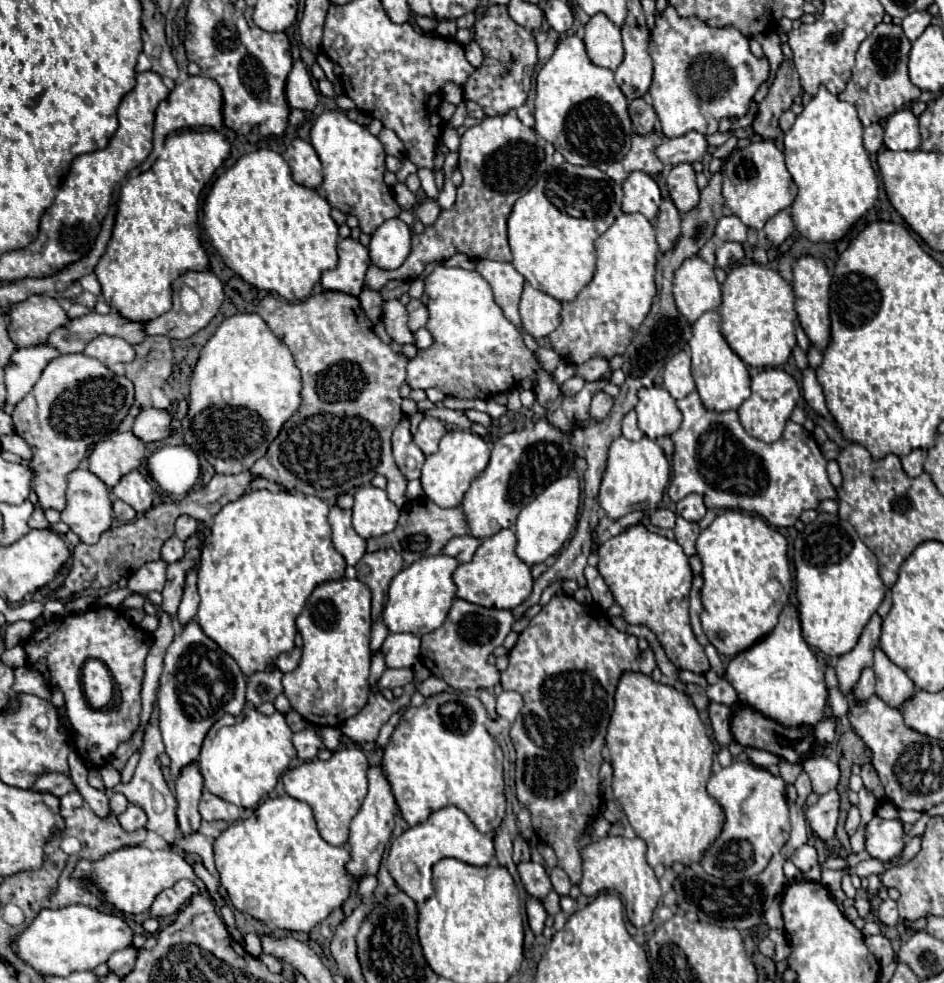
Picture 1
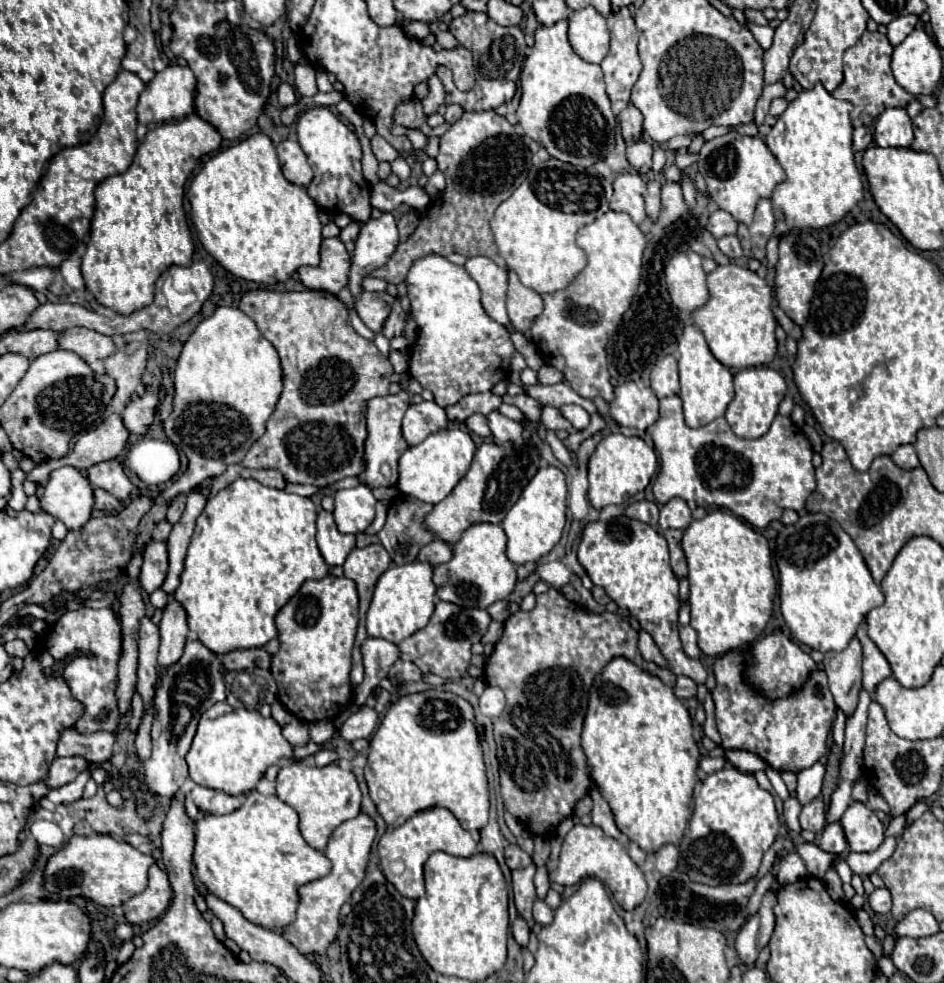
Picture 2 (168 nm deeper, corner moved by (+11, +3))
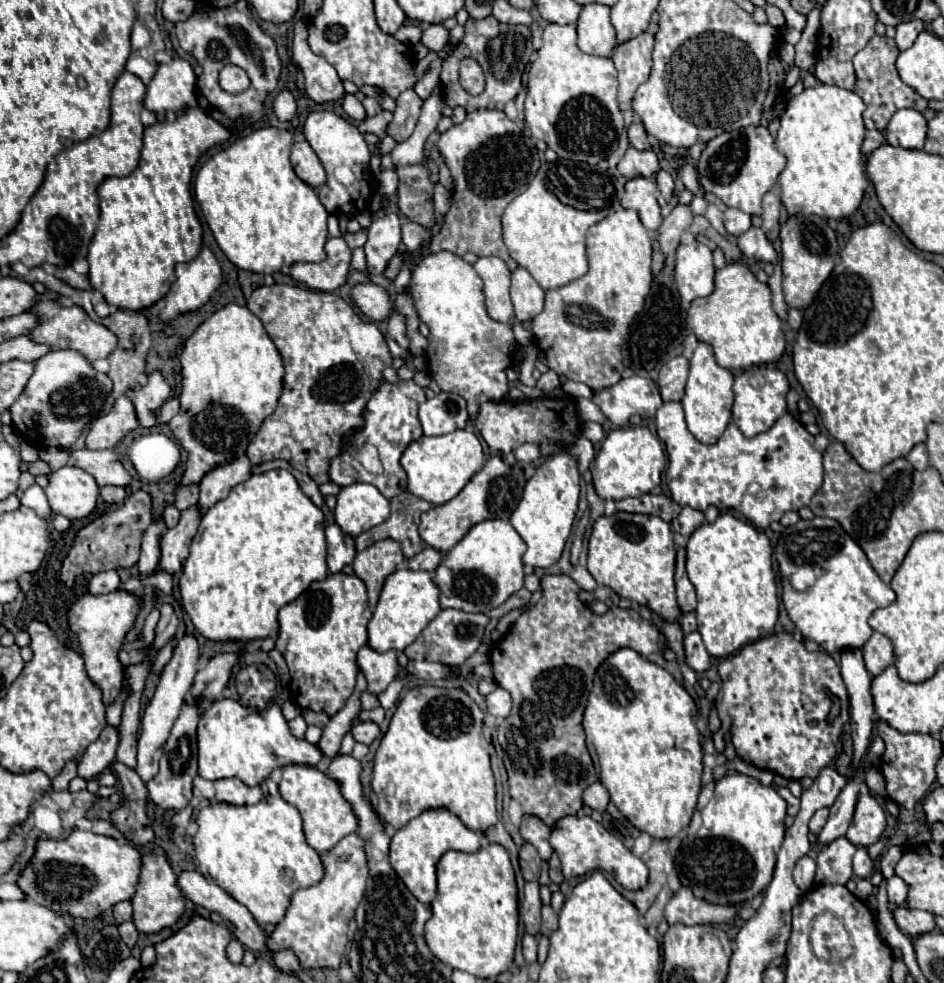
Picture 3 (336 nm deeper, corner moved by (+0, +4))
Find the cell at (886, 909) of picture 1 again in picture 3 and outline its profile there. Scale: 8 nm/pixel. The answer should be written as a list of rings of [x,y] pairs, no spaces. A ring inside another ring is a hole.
[[[894,876],[888,880],[888,902],[894,906],[904,906],[906,902],[906,884],[902,878]]]

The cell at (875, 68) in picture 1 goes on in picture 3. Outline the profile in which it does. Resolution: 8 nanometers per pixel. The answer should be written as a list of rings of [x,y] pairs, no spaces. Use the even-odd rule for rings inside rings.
[[[874,36],[868,42],[868,46],[854,56],[854,70],[856,70],[854,92],[866,104],[866,110],[864,110],[864,126],[866,128],[876,128],[876,130],[884,132],[888,120],[892,118],[892,114],[896,110],[914,108],[918,112],[924,112],[928,108],[928,102],[922,100],[922,96],[918,96],[918,92],[914,92],[914,88],[910,88],[908,84],[904,84],[900,80],[898,70],[896,70],[898,54],[900,54],[900,50],[896,48],[896,44],[892,40],[888,40],[886,36]]]

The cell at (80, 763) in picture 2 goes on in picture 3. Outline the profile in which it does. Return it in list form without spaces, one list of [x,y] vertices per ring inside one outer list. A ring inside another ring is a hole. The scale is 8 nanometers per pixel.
[[[106,726],[102,730],[100,738],[84,750],[84,754],[78,762],[78,776],[86,778],[86,780],[96,778],[114,760],[116,746],[118,746],[118,728]]]

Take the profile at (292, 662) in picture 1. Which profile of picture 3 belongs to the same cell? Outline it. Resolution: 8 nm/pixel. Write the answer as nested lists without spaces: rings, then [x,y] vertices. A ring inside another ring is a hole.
[[[238,652],[216,654],[214,658],[210,658],[210,662],[194,678],[194,684],[190,688],[192,696],[200,696],[208,702],[214,700],[226,688],[230,676],[232,676],[232,668],[238,662],[240,662]]]

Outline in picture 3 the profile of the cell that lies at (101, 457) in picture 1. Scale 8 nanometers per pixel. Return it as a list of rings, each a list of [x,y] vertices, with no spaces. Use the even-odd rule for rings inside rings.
[[[122,396],[114,404],[112,412],[101,414],[92,420],[90,432],[86,436],[86,448],[90,450],[106,450],[114,448],[126,434],[138,428],[136,412],[132,402]]]

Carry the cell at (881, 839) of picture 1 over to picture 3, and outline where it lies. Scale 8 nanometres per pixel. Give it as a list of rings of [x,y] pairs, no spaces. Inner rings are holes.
[[[862,794],[856,804],[854,820],[846,832],[846,838],[854,846],[872,846],[886,830],[886,814],[878,800],[870,794]]]

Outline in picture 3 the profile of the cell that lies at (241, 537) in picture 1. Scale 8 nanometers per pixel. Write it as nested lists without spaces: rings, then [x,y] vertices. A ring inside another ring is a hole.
[[[270,470],[264,474],[254,474],[250,476],[246,482],[236,484],[230,492],[230,496],[226,500],[216,502],[206,516],[200,520],[198,532],[192,540],[190,546],[190,556],[184,562],[182,568],[182,576],[180,576],[180,594],[182,594],[182,606],[186,610],[186,614],[190,616],[192,624],[196,626],[196,630],[208,638],[208,640],[216,640],[216,642],[236,642],[236,640],[262,640],[262,638],[276,638],[278,636],[278,610],[290,602],[294,602],[314,580],[324,580],[328,576],[328,564],[326,564],[326,540],[324,540],[324,514],[322,510],[304,496],[304,492],[300,490],[296,478],[288,472],[288,470]]]

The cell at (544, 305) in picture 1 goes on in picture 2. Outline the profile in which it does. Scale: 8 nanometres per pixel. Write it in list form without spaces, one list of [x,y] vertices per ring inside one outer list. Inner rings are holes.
[[[509,271],[509,289],[507,289],[507,313],[515,331],[527,333],[531,321],[543,311],[543,299],[533,289],[525,287],[515,271]]]

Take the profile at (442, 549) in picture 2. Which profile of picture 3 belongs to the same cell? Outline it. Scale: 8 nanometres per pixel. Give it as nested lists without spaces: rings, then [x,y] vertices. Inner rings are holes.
[[[428,546],[420,554],[416,554],[412,560],[408,560],[408,566],[412,570],[428,570],[428,572],[432,572],[432,570],[438,568],[440,562],[442,562],[442,552]]]

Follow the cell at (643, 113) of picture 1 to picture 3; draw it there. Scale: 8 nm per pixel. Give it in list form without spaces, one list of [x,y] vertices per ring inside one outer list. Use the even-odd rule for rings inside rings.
[[[632,122],[628,126],[628,140],[630,140],[630,146],[634,146],[638,150],[648,150],[650,148],[648,134],[646,134],[646,128],[644,128],[642,122]]]

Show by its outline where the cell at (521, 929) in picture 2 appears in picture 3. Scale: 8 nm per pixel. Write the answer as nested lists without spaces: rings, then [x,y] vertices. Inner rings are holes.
[[[526,932],[524,938],[522,938],[522,948],[524,948],[524,958],[526,958],[528,964],[532,960],[536,960],[536,954],[538,954],[538,940],[536,940],[536,936],[530,936]]]

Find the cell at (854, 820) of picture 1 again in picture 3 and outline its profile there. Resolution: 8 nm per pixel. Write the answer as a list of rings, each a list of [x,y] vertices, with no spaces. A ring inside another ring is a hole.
[[[846,838],[830,842],[816,858],[816,884],[846,884],[852,878],[852,856],[856,846]]]

